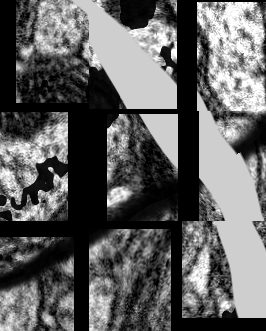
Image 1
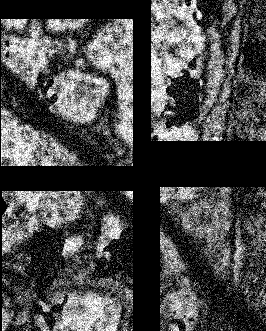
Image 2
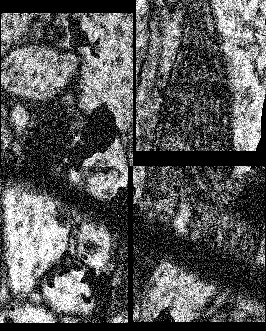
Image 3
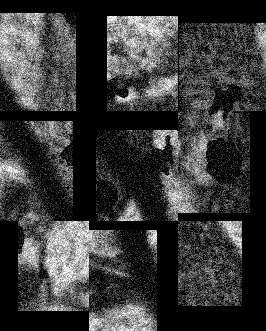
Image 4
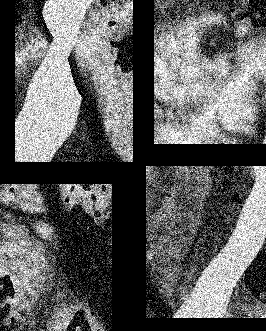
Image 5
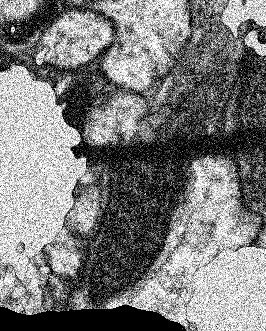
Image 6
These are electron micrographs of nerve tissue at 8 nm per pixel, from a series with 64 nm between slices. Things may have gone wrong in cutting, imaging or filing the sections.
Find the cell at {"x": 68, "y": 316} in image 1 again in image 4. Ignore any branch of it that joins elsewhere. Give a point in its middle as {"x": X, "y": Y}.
{"x": 199, "y": 164}

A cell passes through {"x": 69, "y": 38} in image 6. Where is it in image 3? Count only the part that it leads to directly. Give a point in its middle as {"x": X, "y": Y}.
{"x": 35, "y": 71}

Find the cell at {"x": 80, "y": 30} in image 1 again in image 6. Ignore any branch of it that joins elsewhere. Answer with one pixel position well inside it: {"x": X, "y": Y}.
{"x": 18, "y": 5}

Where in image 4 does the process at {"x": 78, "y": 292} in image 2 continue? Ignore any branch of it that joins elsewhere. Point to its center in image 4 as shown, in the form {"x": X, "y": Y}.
{"x": 80, "y": 236}

